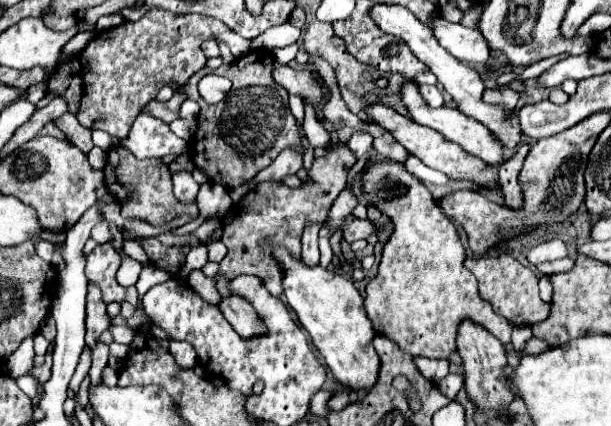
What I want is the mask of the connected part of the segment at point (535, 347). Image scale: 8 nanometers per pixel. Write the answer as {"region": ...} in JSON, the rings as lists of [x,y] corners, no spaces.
{"region":[[[532,337],[532,339],[526,343],[526,347],[524,347],[522,353],[544,353],[544,351],[548,351],[548,349],[550,349],[550,345],[548,345],[546,341],[540,341],[540,339]]]}

